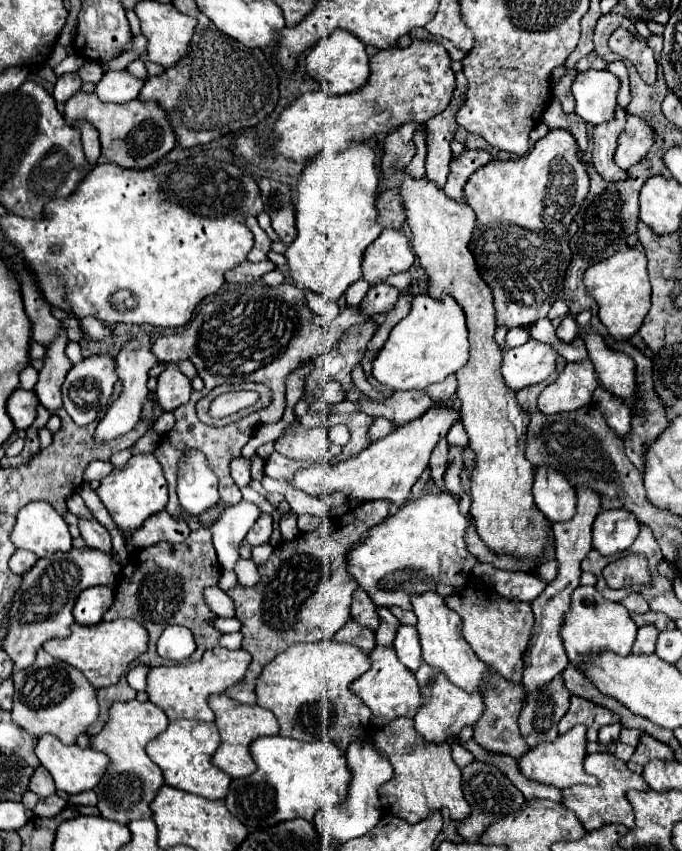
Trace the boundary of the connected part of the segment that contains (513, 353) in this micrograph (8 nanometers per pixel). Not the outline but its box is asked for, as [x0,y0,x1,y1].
[502,337,558,391]

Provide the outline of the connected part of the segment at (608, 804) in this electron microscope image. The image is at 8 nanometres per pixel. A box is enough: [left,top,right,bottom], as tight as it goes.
[562,753,650,831]

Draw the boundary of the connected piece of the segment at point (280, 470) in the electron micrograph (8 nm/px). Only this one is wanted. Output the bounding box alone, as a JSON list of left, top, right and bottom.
[264,453,294,479]

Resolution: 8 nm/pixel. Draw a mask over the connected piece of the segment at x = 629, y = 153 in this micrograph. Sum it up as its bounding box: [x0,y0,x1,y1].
[614,115,654,169]

